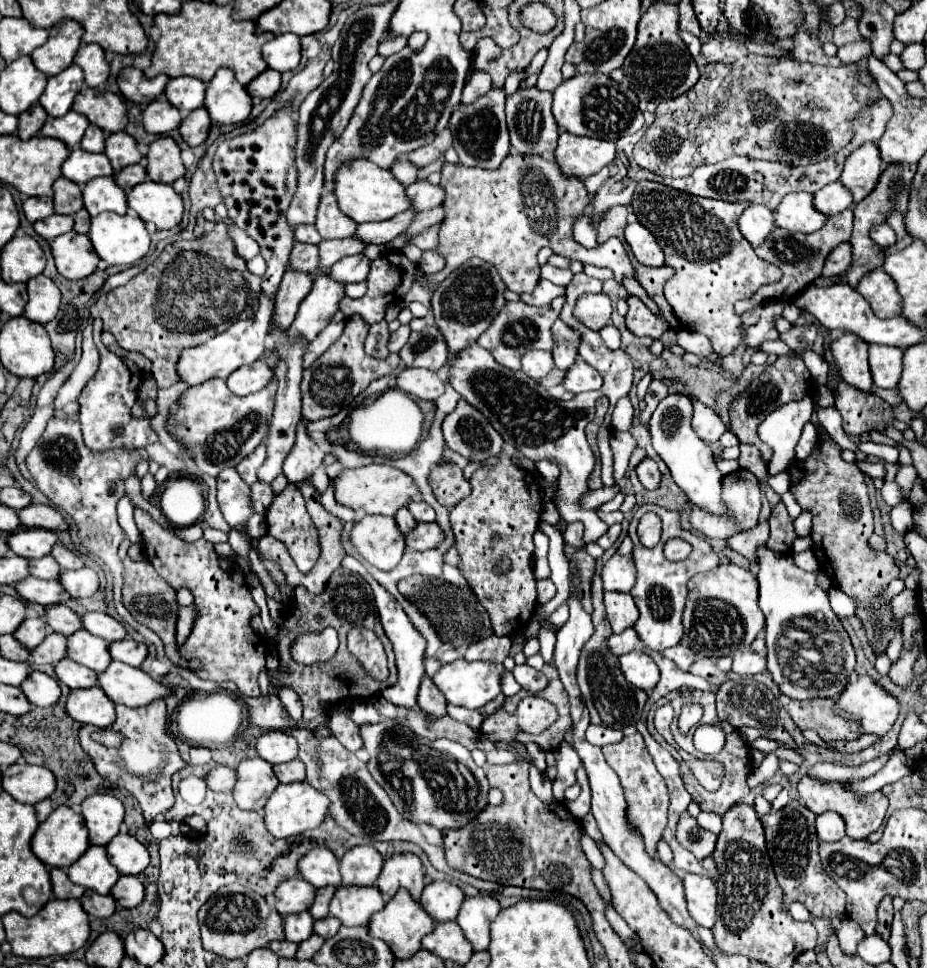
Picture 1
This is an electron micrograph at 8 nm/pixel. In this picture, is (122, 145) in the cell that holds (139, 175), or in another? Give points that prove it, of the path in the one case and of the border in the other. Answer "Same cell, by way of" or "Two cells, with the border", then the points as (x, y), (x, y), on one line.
Two cells, with the border (115, 173), (120, 172), (120, 170), (123, 170), (126, 166), (140, 163)

